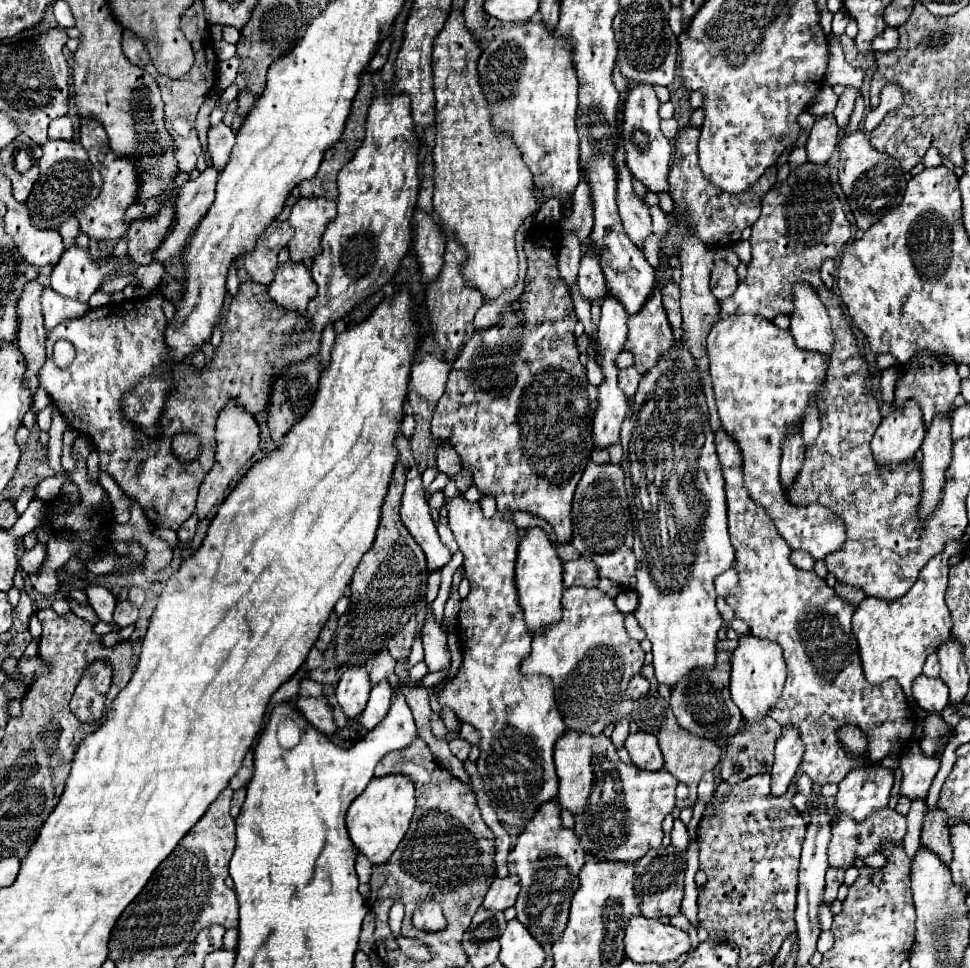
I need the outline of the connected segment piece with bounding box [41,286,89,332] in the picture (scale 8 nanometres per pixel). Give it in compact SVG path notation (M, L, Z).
M49 286L45 288L41 302L43 302L43 316L45 316L45 330L47 332L53 330L53 326L57 326L61 320L81 316L81 314L85 314L89 310L89 304L69 300L69 298L61 298Z

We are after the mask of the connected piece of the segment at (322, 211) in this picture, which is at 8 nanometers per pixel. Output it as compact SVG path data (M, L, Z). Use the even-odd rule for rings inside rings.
M299 198L291 208L289 224L295 228L295 236L289 242L291 262L303 262L321 254L321 236L327 224L337 216L333 200L327 198Z

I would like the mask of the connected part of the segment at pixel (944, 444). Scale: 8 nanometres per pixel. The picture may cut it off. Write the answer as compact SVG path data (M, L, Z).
M933 418L933 426L929 426L925 440L921 444L923 450L923 498L919 516L927 518L937 502L941 500L945 486L945 470L951 462L951 426L949 418Z

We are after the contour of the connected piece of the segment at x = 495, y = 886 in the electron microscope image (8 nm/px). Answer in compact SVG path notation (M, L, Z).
M507 876L507 878L495 878L489 886L489 892L483 900L483 906L487 910L507 910L515 904L519 894L519 878Z

